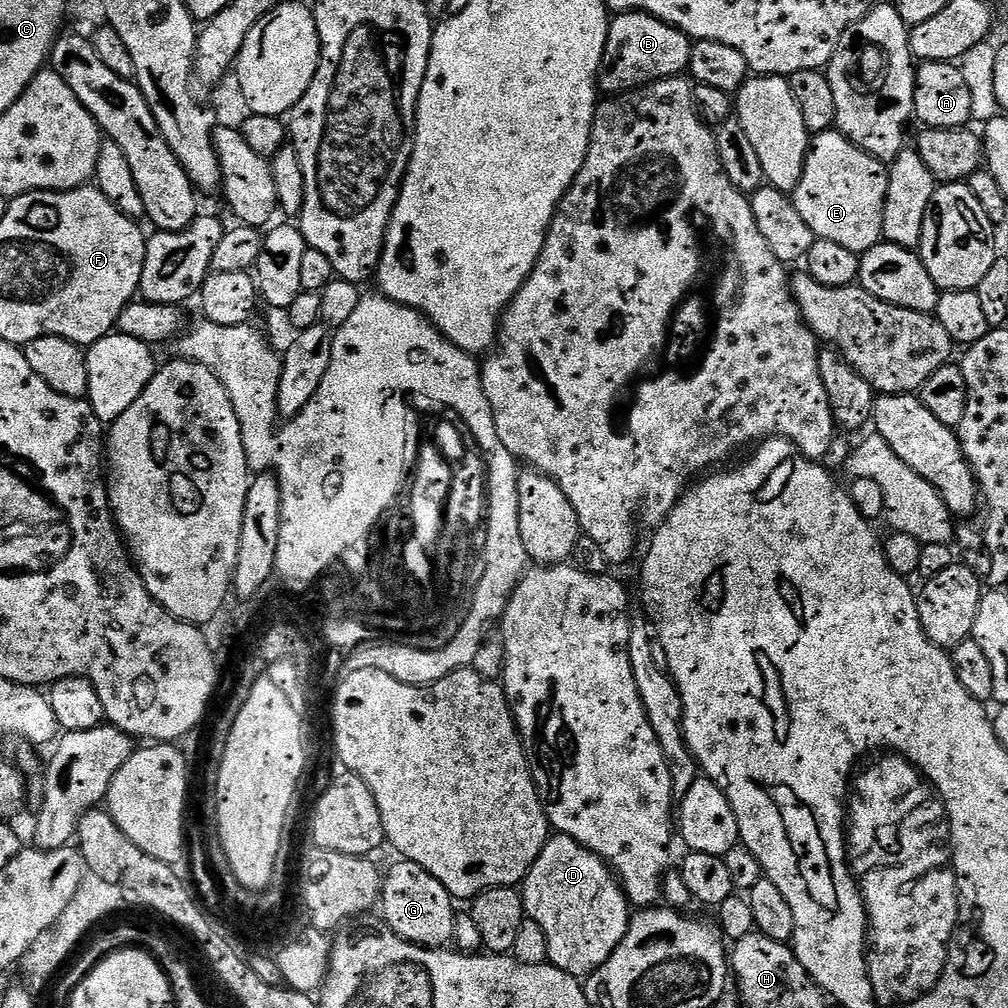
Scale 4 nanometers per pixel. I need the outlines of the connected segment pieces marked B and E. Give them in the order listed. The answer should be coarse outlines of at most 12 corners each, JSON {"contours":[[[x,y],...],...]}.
{"contours":[[[645,12],[611,17],[598,88],[688,72],[693,41]],[[839,130],[811,141],[791,198],[819,239],[884,235],[888,168]]]}

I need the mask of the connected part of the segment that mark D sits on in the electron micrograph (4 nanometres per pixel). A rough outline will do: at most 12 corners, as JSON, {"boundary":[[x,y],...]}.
{"boundary":[[548,839],[522,881],[548,964],[597,972],[630,905],[604,861]]}

